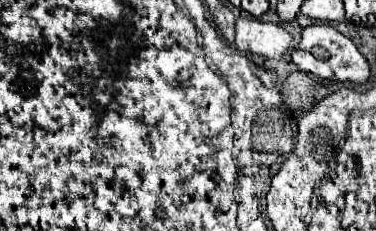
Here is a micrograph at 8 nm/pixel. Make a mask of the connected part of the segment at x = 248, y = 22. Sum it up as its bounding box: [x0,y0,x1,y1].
[236,18,292,58]

